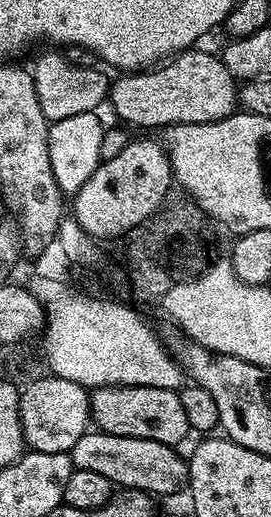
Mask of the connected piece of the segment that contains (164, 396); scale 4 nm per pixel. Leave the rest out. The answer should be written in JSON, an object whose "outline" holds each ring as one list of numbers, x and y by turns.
{"outline":[[100,386,90,395,93,425,112,436,136,436,160,440,160,444,177,447,191,433,188,415,180,405,178,390,147,386]]}

